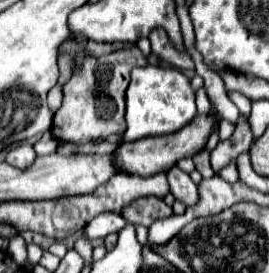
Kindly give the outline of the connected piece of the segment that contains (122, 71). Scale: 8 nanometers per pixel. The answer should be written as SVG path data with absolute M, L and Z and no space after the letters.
M138 47L122 49L116 53L110 53L106 57L94 57L94 55L82 55L82 65L72 67L72 77L64 85L64 103L54 113L52 133L62 143L94 143L104 141L112 133L124 133L126 121L124 121L124 97L130 83L130 71L140 65L142 51Z

